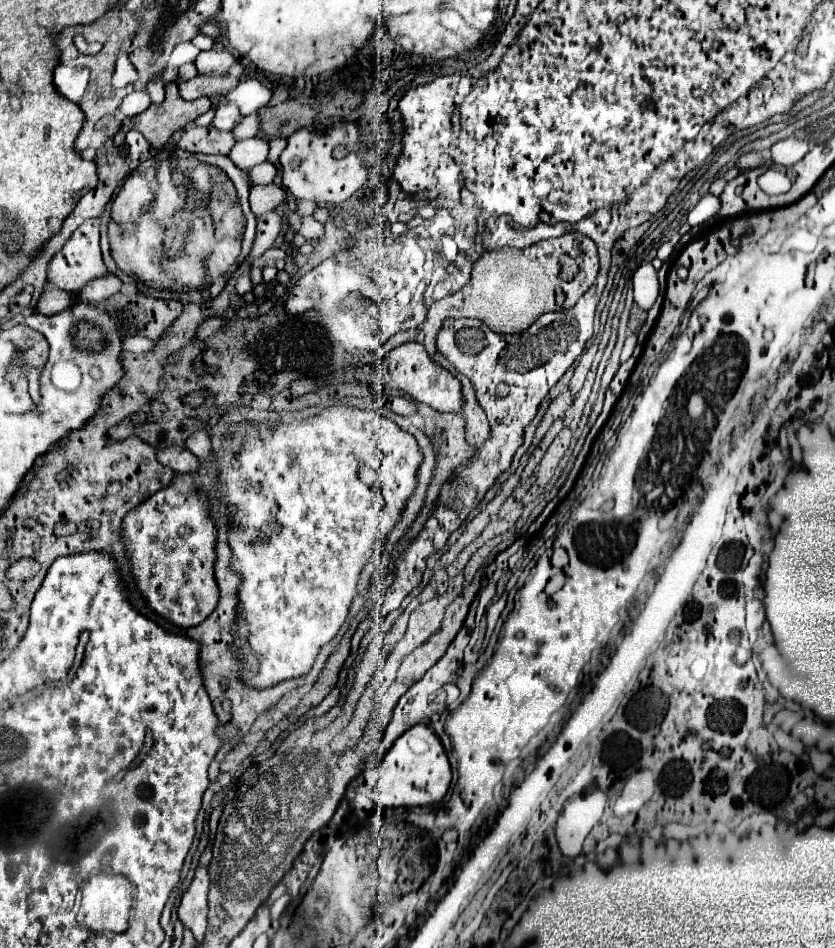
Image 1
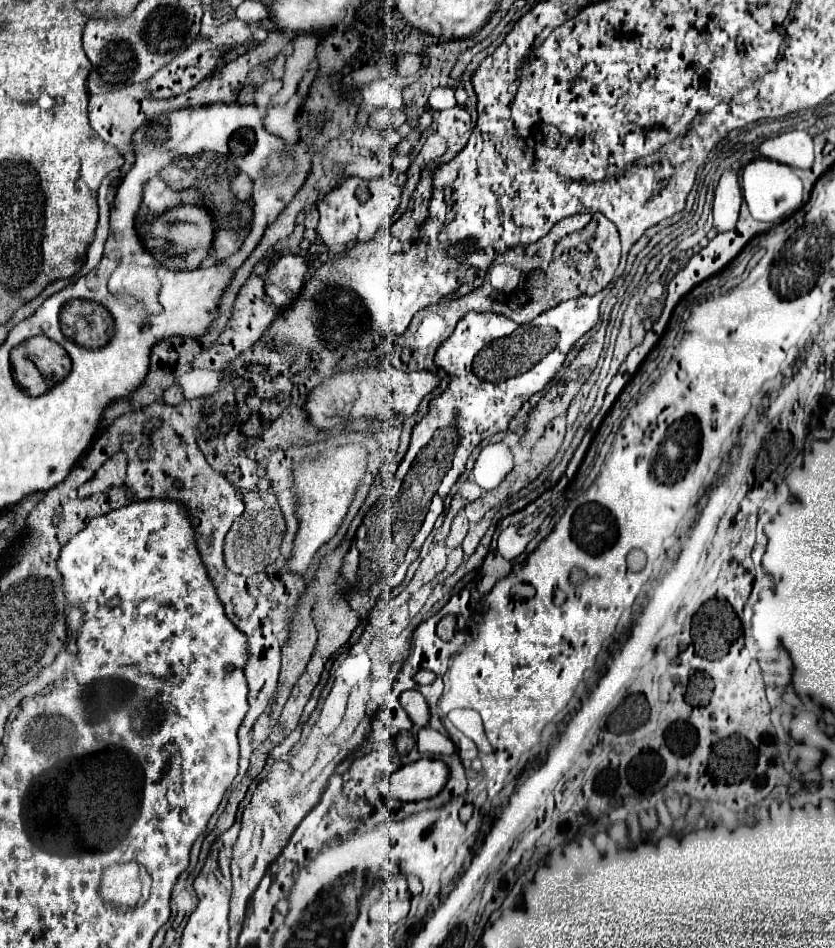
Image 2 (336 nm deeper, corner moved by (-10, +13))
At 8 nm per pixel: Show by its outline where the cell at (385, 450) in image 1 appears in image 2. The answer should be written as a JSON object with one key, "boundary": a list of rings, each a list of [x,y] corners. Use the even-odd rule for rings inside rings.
{"boundary":[[[351,443],[345,447],[335,447],[323,453],[317,461],[303,461],[295,469],[295,491],[299,497],[297,503],[297,517],[299,517],[299,531],[295,539],[295,549],[289,559],[287,571],[303,575],[305,569],[311,565],[313,555],[317,549],[327,543],[339,529],[347,509],[355,497],[355,489],[366,472],[368,452],[365,447]]]}

